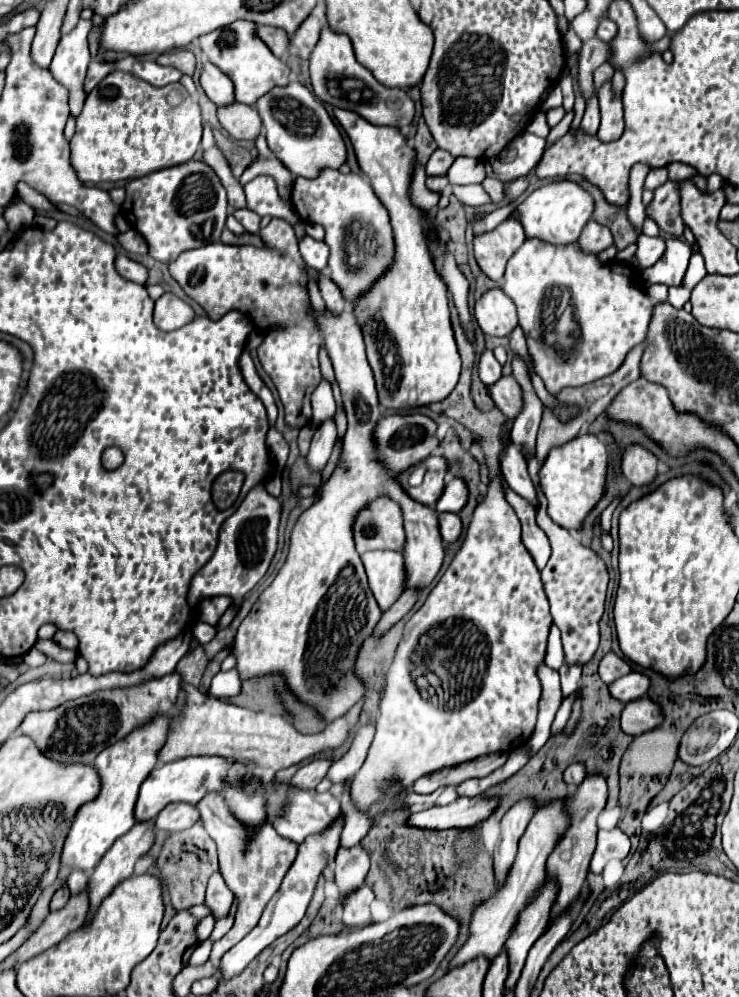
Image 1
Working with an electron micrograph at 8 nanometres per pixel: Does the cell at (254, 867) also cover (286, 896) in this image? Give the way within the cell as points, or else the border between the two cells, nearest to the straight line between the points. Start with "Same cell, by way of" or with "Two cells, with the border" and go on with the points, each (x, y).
Two cells, with the border (248, 935), (259, 922), (263, 909), (271, 900), (271, 897), (279, 890), (282, 880), (297, 856), (298, 846)

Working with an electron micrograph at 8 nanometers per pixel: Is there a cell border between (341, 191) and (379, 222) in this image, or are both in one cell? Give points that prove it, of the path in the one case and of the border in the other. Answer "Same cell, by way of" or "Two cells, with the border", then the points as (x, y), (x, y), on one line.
Same cell, by way of (363, 207)

